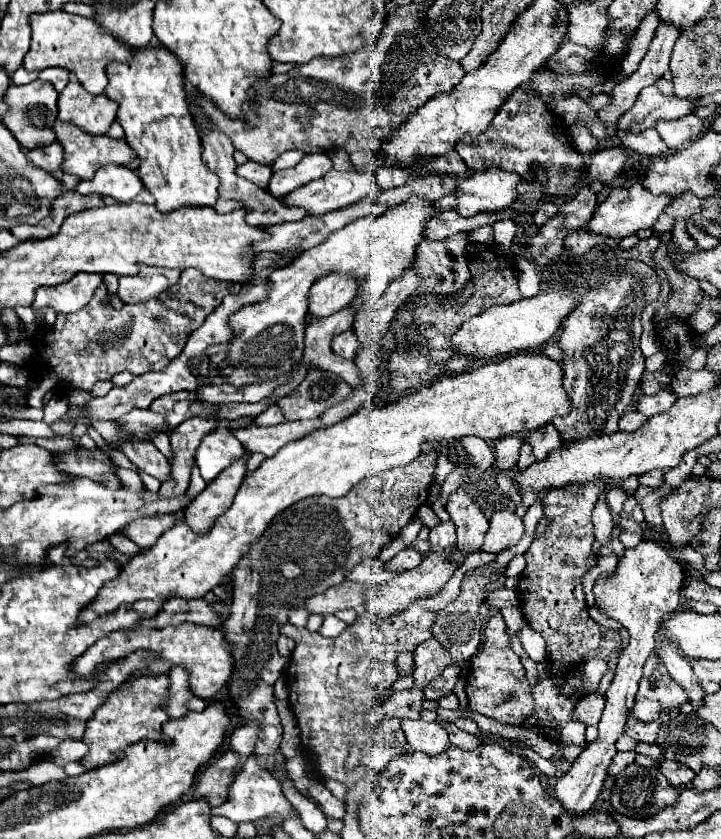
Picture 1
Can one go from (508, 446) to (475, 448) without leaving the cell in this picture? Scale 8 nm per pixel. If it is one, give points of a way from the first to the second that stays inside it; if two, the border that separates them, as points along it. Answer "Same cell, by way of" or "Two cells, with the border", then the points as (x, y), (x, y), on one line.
Two cells, with the border (485, 473), (494, 465), (495, 454), (493, 453), (492, 444)

